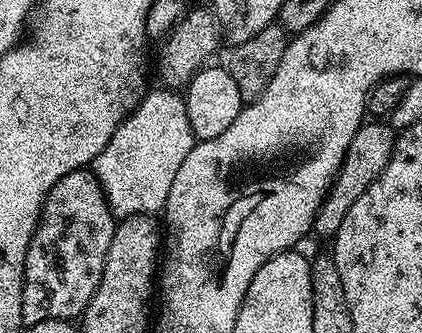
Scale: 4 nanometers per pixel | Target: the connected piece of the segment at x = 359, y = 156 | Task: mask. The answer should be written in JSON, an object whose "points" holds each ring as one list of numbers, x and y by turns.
{"points":[[363,123,352,138,352,142,342,159,342,165,334,173,334,181,330,183,330,188,326,191,326,197,322,200,320,210,314,219,313,231,315,233,319,232,326,238,332,238,337,234,344,214,352,206,352,202,356,202,356,198,360,198,360,194,364,194,364,190,368,190,368,186,382,173,384,166,388,166,395,147,396,132,395,129,390,127,389,123]]}

